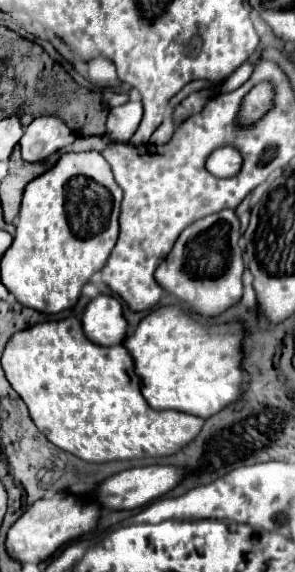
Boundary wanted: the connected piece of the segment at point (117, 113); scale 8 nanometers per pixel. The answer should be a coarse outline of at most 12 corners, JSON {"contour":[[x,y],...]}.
{"contour":[[141,101],[113,107],[107,137],[127,143],[143,117]]}

